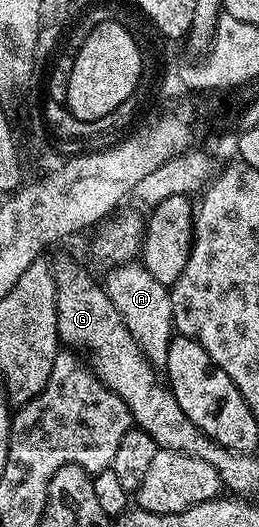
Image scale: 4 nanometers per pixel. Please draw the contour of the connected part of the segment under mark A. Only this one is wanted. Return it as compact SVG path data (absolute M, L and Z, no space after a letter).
M137 261L109 267L105 274L106 295L112 300L112 304L116 304L116 312L120 312L120 316L128 330L132 332L136 344L140 344L142 354L155 368L165 367L170 340L176 334L168 287L160 284L160 280L156 280L156 276L152 276L152 272L148 272L146 267Z

